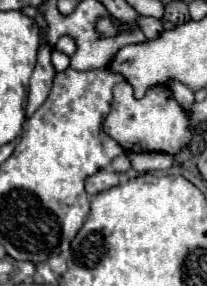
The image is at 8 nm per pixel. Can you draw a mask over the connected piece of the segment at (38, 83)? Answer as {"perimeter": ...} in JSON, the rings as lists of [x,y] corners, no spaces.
{"perimeter":[[[43,44],[39,48],[37,56],[37,66],[31,74],[29,82],[29,106],[27,106],[27,118],[45,102],[49,90],[51,90],[51,80],[55,78],[55,70],[51,66],[51,48]]]}

